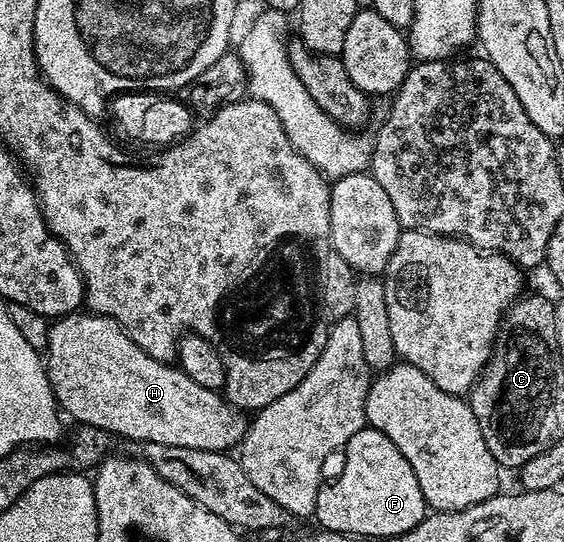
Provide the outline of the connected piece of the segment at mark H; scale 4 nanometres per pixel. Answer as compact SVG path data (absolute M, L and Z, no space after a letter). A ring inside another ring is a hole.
M75 313L50 323L44 362L61 410L77 422L143 443L180 445L196 452L229 452L246 436L248 419L219 392L196 385L177 366L153 359L107 315Z

